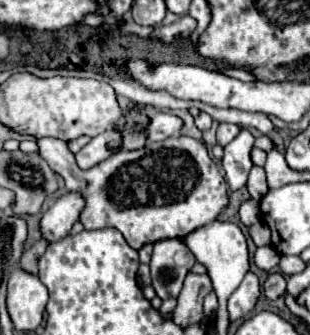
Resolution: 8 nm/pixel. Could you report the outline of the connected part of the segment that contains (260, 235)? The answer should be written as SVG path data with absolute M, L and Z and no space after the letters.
M257 222L249 228L249 234L255 242L255 246L269 246L269 228L265 222Z

